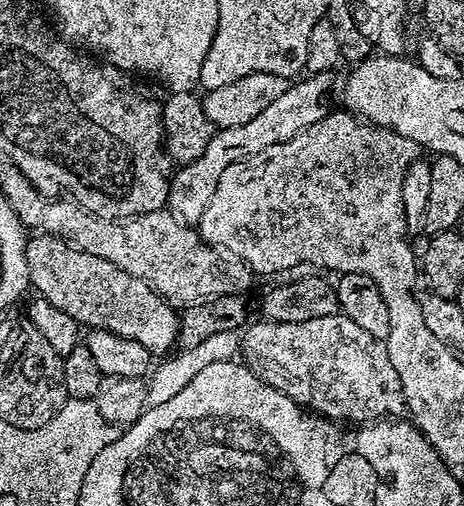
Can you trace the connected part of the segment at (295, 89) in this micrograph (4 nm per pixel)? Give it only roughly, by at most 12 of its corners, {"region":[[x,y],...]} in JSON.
{"region":[[305,78],[244,125],[214,130],[172,172],[168,206],[200,221],[229,166],[291,141],[327,114]]}

